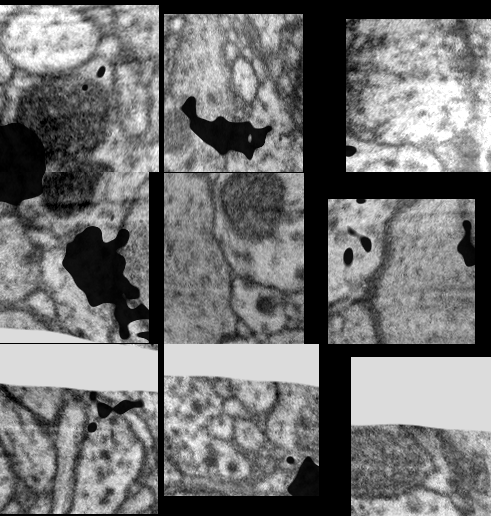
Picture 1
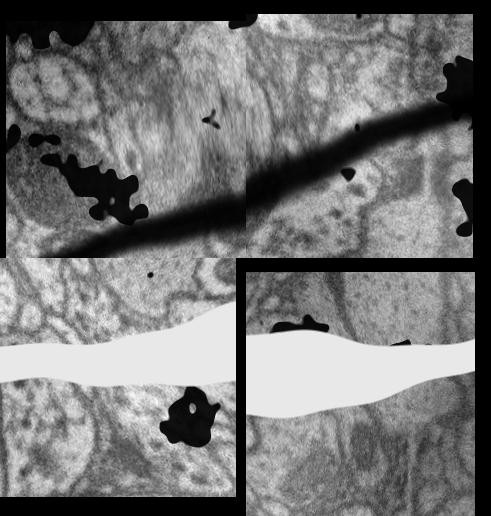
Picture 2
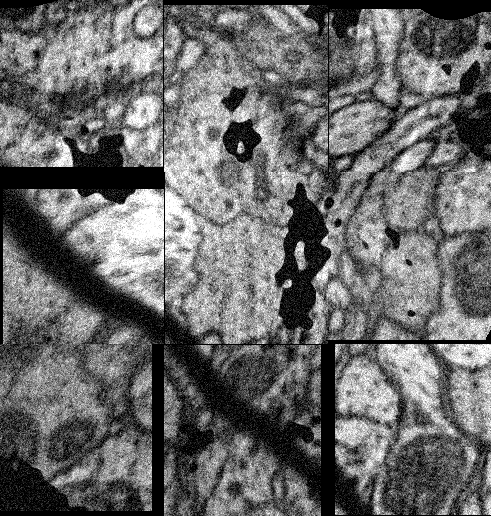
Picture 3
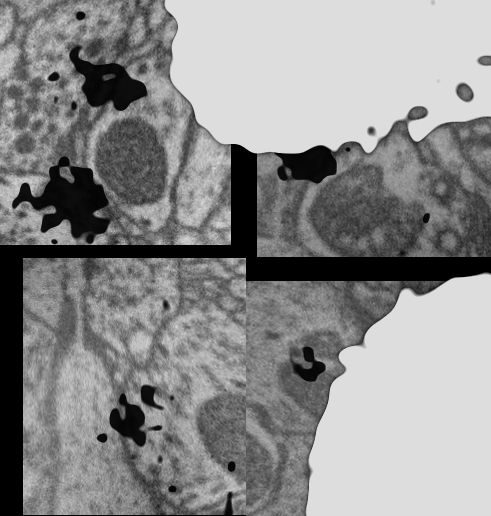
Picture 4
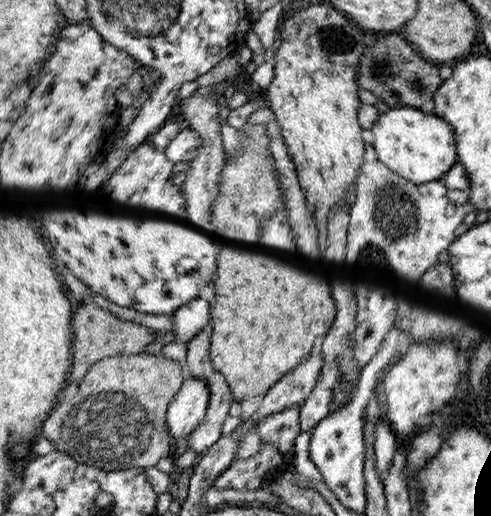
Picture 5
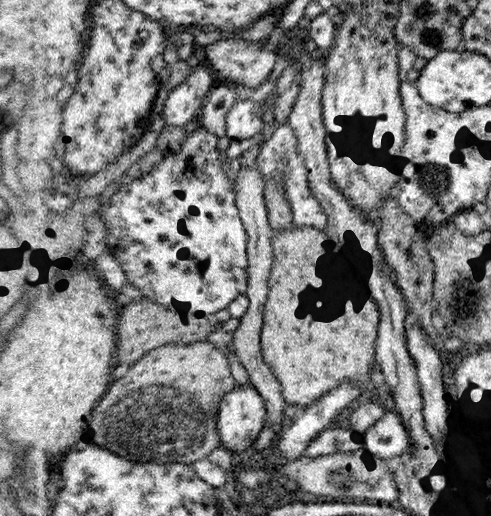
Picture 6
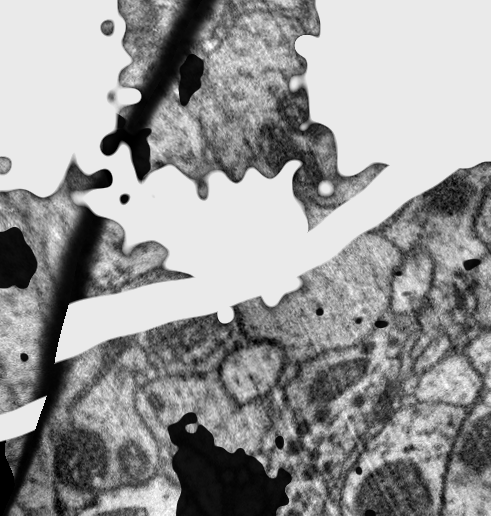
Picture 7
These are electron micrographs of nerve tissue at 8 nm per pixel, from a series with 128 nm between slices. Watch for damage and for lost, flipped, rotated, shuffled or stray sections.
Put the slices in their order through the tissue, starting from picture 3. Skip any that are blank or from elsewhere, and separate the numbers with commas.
3, 7, 4, 2, 1, 5, 6

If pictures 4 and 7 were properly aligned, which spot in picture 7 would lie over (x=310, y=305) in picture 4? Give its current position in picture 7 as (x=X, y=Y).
(x=286, y=59)

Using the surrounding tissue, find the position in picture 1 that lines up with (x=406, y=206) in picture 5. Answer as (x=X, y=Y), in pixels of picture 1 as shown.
(x=48, y=113)

